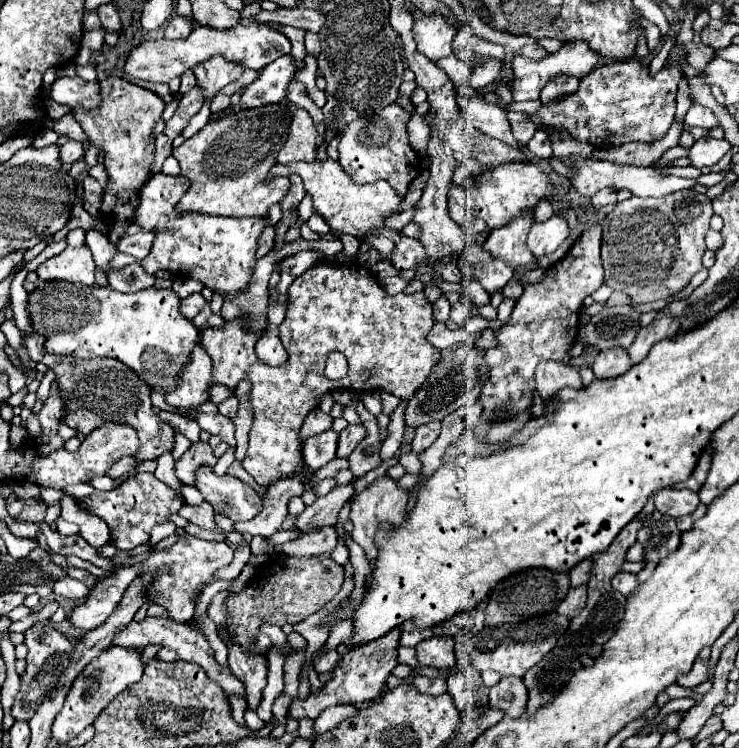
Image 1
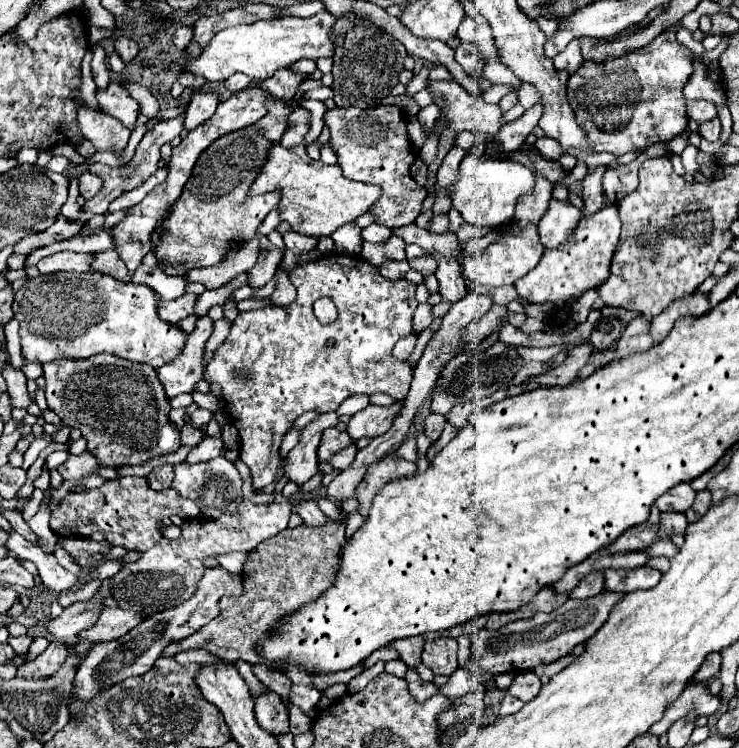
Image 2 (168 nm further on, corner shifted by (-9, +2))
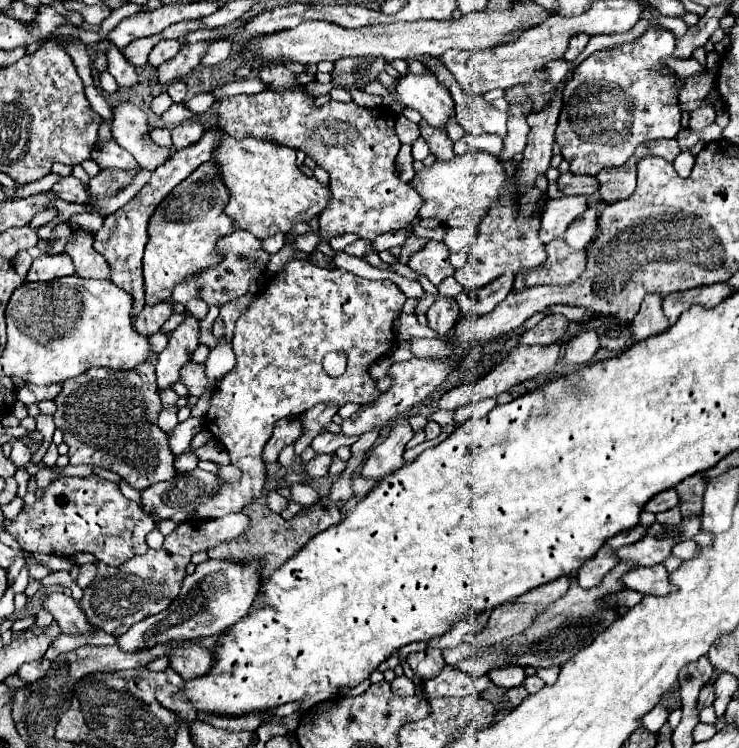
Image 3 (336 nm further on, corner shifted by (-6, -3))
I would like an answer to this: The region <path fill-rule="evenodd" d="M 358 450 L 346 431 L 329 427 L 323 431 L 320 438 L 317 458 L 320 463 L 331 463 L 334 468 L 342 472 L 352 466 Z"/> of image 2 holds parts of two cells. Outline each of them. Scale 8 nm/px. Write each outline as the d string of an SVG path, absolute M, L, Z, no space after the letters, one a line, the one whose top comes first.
M329 427L323 431L317 449L317 458L320 463L329 463L330 458L342 451L345 447L353 445L354 441L346 433L337 427Z
M350 445L342 449L330 458L329 463L333 465L334 468L340 470L340 472L345 471L352 466L352 463L356 460L356 454L358 453L358 447L356 445Z

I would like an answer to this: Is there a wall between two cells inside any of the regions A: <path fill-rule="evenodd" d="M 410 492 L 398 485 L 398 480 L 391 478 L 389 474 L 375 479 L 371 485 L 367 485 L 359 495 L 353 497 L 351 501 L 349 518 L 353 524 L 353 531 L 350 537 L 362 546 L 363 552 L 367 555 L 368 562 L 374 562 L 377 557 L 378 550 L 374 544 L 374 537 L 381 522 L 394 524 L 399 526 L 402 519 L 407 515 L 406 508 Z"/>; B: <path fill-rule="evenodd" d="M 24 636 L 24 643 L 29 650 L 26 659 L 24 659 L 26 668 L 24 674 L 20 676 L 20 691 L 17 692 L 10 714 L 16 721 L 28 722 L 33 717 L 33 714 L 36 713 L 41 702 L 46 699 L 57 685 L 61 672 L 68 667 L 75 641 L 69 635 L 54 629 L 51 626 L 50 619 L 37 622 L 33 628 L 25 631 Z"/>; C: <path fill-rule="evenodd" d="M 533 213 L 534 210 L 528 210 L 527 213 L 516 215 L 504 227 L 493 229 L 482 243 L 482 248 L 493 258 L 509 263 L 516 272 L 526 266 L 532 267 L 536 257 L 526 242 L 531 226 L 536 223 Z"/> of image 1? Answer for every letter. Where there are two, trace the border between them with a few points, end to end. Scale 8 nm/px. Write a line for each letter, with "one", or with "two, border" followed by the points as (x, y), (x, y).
A: one
B: one
C: one

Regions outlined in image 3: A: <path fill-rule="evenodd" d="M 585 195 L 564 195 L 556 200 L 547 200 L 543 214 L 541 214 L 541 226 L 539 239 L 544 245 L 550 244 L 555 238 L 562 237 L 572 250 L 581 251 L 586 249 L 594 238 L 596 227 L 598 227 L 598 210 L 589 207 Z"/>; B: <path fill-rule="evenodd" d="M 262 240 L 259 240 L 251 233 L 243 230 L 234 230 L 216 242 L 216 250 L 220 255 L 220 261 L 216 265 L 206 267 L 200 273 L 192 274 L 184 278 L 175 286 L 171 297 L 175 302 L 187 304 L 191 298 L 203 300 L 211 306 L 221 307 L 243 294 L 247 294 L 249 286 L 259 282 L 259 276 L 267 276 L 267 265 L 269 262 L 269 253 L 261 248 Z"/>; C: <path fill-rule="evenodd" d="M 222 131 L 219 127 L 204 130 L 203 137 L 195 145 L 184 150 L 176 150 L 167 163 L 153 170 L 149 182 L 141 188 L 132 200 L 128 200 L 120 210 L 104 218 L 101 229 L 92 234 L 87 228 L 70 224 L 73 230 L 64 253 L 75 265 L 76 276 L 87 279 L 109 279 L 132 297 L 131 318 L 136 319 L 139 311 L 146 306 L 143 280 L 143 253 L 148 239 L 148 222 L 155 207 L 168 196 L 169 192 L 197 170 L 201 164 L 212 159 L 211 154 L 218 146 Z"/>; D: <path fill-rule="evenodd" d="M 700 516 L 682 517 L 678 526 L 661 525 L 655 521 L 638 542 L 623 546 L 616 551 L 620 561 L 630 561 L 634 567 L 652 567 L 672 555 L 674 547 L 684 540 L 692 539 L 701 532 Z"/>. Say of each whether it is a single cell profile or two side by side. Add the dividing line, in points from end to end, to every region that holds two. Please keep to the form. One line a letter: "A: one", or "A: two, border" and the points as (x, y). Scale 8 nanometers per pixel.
A: two, border (588, 207), (566, 228), (562, 236)
B: one
C: two, border (94, 234), (92, 247), (106, 261), (109, 268), (109, 278)
D: one

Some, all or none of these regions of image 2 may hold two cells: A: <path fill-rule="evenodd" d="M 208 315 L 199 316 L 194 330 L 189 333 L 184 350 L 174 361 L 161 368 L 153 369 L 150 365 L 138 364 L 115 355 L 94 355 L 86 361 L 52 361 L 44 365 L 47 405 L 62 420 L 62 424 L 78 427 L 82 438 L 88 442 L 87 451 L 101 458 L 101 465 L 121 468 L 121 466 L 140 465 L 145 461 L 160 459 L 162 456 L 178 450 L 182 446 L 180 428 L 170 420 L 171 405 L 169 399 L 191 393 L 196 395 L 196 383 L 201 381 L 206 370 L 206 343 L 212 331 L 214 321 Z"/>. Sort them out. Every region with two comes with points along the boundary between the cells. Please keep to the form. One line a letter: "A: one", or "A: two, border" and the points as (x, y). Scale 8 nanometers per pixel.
A: two, border (157, 370), (159, 383), (169, 398)

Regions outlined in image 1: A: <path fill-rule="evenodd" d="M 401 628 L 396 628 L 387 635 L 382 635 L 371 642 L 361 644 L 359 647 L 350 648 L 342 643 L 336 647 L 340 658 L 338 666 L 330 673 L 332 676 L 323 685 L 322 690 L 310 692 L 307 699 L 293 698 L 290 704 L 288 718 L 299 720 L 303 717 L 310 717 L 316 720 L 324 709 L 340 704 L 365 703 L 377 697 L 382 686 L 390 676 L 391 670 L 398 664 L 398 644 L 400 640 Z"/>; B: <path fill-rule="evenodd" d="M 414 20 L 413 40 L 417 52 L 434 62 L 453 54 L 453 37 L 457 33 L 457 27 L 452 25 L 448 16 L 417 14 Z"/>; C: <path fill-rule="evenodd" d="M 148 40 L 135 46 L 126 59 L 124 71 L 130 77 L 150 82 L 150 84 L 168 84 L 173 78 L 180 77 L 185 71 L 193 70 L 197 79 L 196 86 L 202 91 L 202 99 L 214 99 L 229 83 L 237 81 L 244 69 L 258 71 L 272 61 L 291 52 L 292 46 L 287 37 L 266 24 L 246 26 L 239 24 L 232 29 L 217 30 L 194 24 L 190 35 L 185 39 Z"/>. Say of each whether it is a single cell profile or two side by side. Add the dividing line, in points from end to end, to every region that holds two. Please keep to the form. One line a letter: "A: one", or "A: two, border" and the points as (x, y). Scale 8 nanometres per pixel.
A: one
B: one
C: two, border (244, 68), (239, 63), (231, 62), (220, 55), (215, 55), (199, 62), (193, 69)

